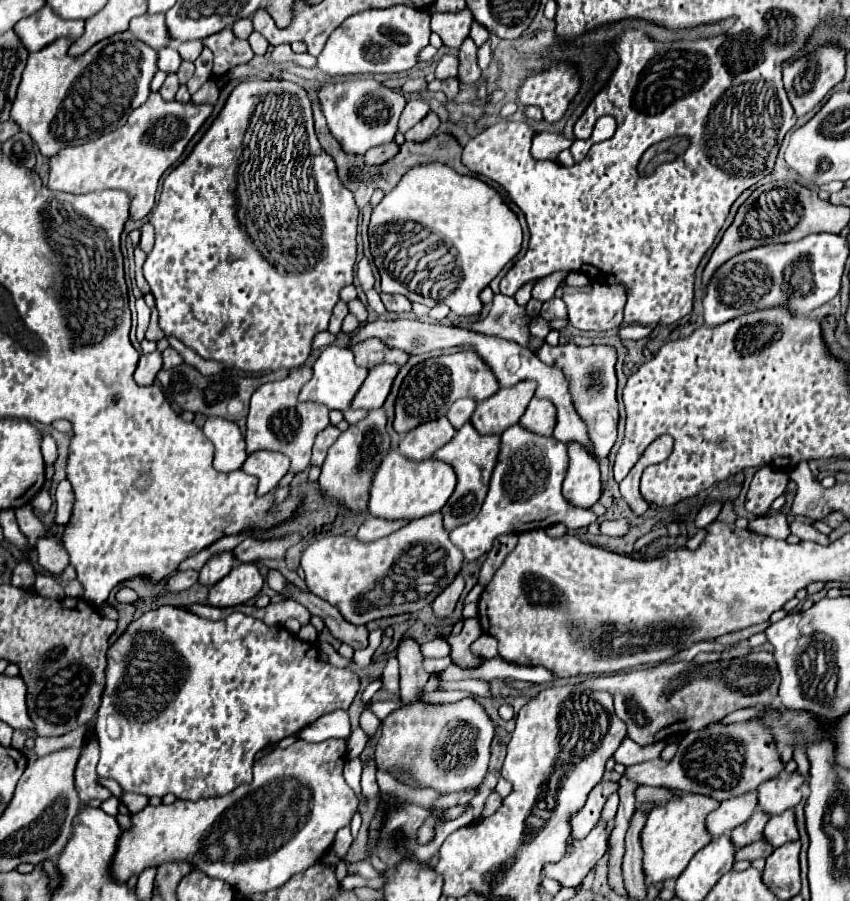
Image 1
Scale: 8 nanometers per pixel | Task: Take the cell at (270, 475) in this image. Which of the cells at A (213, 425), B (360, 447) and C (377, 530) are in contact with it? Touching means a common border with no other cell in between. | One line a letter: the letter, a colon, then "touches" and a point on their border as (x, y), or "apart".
A: touches (244, 462)
B: apart
C: apart

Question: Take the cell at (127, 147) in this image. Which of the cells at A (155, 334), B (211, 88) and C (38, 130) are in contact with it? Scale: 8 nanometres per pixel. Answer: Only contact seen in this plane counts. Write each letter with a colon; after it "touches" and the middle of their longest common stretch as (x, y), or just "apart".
A: apart
B: touches (201, 104)
C: touches (106, 132)

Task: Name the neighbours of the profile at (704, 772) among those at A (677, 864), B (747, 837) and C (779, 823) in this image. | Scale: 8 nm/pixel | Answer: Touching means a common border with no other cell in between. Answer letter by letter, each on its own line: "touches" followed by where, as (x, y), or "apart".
A: touches (699, 794)
B: apart
C: apart

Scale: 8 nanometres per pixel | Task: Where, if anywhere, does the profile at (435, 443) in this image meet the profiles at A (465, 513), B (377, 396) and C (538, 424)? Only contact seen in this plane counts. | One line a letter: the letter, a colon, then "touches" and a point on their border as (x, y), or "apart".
A: touches (445, 443)
B: apart
C: apart

